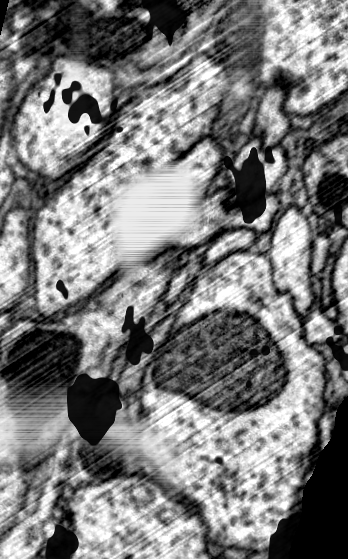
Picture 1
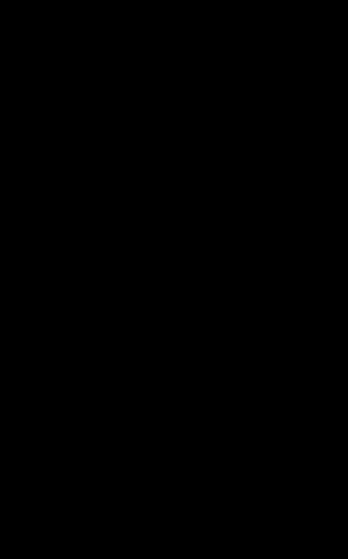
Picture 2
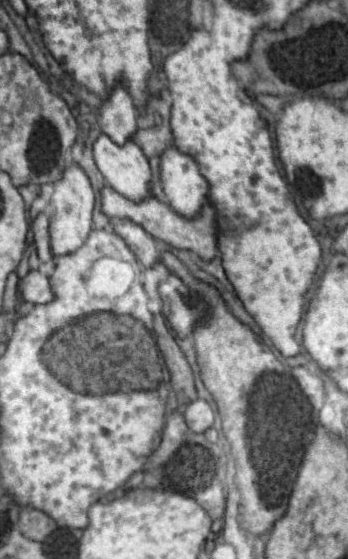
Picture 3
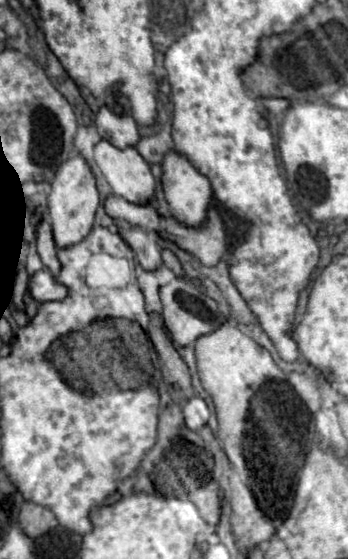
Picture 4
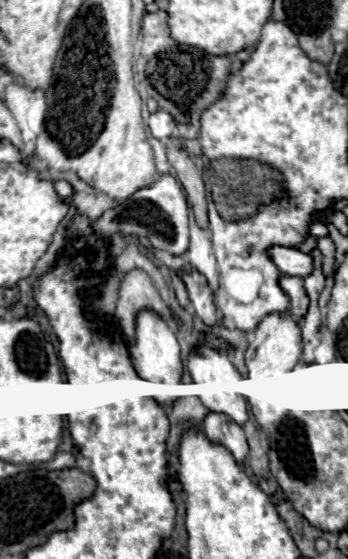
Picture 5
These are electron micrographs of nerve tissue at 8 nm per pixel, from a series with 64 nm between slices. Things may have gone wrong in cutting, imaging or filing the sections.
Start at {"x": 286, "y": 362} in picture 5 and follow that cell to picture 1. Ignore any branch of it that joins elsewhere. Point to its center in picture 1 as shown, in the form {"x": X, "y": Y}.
{"x": 289, "y": 253}

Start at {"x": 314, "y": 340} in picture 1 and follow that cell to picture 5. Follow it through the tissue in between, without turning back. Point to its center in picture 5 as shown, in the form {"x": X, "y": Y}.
{"x": 297, "y": 263}

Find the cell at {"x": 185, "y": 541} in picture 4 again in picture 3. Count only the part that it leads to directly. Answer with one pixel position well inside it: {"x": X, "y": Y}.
{"x": 152, "y": 546}

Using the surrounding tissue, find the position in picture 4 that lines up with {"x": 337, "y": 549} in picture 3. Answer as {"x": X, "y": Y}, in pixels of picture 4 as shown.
{"x": 336, "y": 549}

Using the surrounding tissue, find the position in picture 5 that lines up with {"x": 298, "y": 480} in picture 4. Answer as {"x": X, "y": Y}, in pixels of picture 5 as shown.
{"x": 57, "y": 64}

